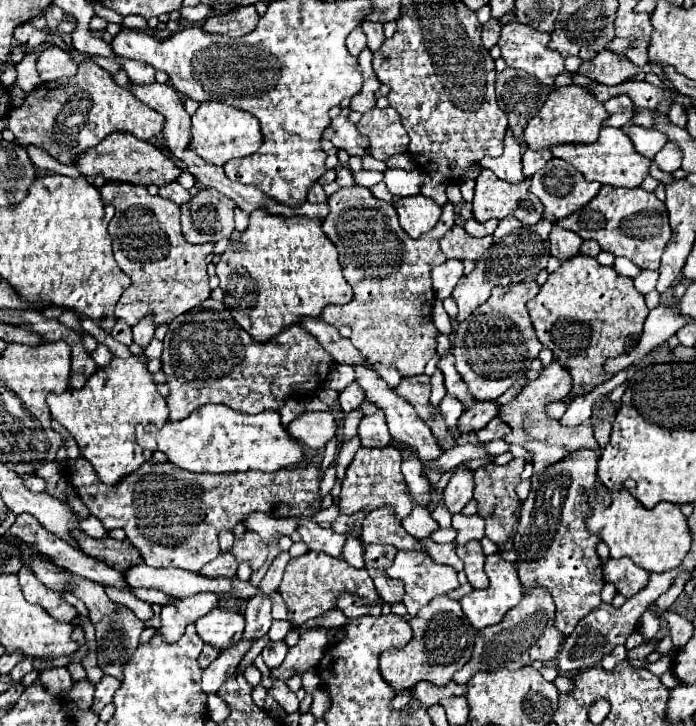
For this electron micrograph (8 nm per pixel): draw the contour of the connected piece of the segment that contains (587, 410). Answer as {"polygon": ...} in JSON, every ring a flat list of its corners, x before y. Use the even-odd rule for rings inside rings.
{"polygon":[[628,369,622,370,617,376,613,376,611,380,599,384,595,390,583,394,583,396,577,396,577,398,569,404,567,412,563,414,563,418,561,418,559,422,565,424,565,426,579,426,579,424,587,422,587,420,591,418,591,410,593,410,595,400,601,398,601,396,605,396,605,394,609,394,609,392,611,392,613,388,617,388,619,384,623,384,627,380,627,373]]}

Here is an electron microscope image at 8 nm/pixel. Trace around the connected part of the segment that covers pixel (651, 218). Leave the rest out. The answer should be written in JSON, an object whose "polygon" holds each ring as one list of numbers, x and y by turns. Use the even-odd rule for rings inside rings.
{"polygon":[[601,186,599,194,583,210,577,210,575,214,571,214,571,218,559,220,559,224,579,234,583,240,599,242,601,250,611,252,615,256,625,256,633,260,639,268,649,270,659,268,661,254,671,238,665,202,661,202,653,192,645,192,639,186,637,188]]}

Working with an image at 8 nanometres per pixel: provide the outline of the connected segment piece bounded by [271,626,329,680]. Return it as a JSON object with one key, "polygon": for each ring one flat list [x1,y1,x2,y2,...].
{"polygon":[[315,626,299,630,299,644,289,648,283,666,271,670,271,674,281,680,287,680,293,674,303,674,307,670,313,670,323,658,327,642,329,642,329,628]]}

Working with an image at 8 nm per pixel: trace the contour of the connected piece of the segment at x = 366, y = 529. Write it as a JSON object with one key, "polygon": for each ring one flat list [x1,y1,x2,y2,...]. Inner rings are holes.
{"polygon":[[383,506,383,510,373,510,363,520,361,542,395,546,397,550,425,550,425,546,417,538,405,532,401,520,395,518,395,510,391,510,391,506]]}

